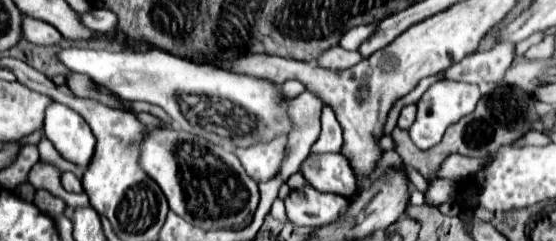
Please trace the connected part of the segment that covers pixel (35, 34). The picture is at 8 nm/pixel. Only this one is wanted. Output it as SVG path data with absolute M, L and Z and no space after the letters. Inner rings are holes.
M23 17L21 29L23 29L23 37L35 45L55 45L63 39L63 35L53 25L39 21L35 17Z

